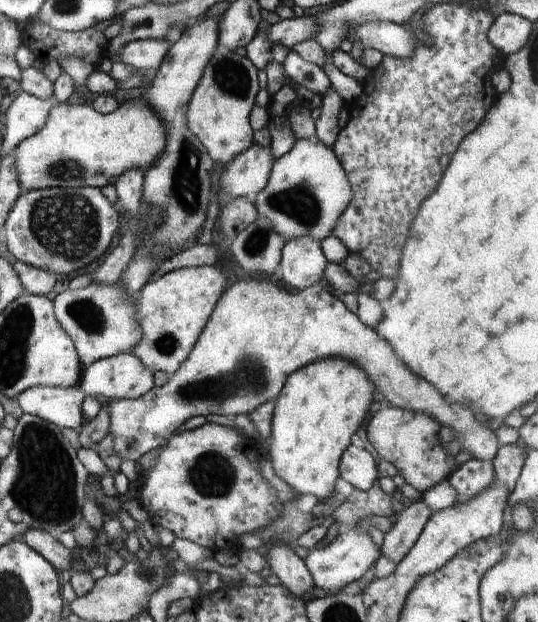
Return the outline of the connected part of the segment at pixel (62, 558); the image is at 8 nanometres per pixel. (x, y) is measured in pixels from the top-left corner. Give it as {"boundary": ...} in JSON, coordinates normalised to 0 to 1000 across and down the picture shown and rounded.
{"boundary":[[[52,850],[39,860],[46,873],[76,891],[97,910],[104,920],[119,920],[130,916],[130,899],[134,884],[125,883],[102,867],[93,857],[74,850]]]}

